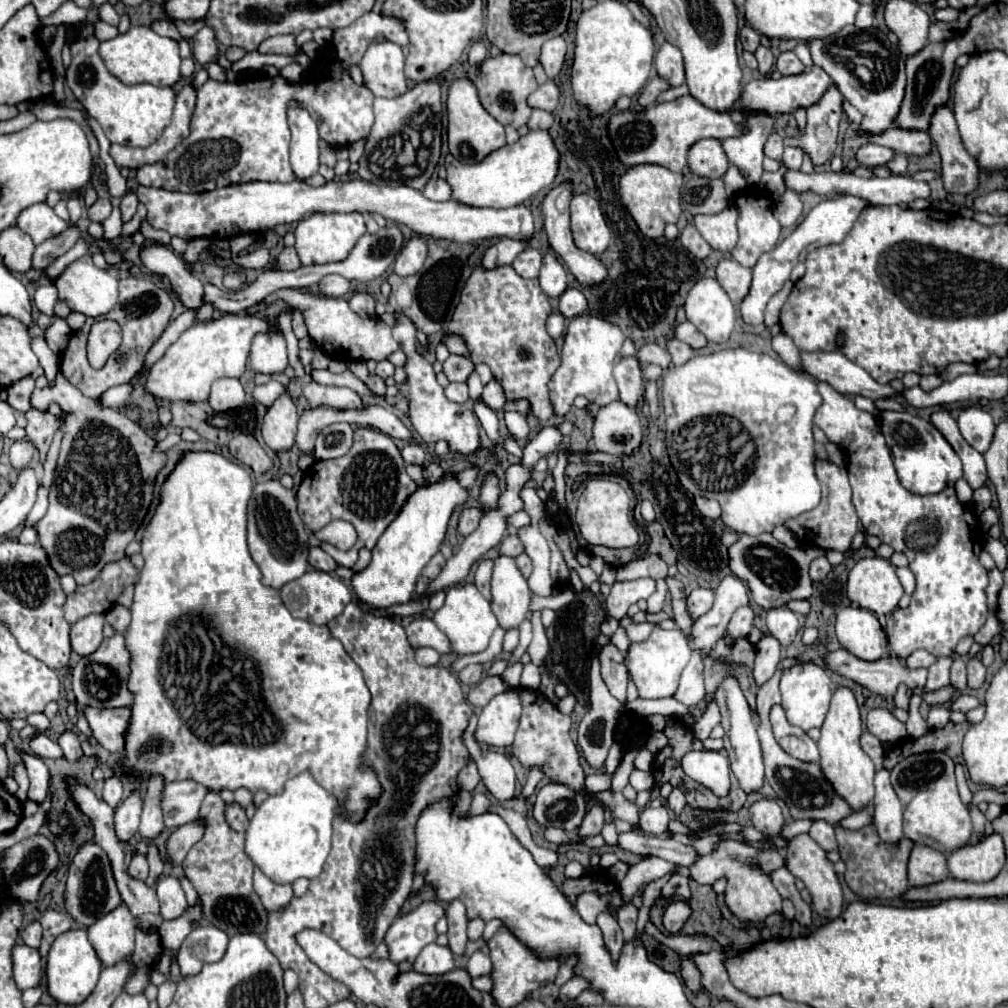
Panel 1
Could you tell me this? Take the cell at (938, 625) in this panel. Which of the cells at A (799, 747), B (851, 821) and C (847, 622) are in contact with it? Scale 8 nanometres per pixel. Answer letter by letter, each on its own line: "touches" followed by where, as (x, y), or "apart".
A: apart
B: apart
C: touches (887, 640)

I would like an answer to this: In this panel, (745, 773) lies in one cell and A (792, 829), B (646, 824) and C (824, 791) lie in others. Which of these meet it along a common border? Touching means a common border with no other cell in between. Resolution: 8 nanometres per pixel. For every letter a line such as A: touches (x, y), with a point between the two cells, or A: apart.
A: apart
B: apart
C: touches (760, 747)

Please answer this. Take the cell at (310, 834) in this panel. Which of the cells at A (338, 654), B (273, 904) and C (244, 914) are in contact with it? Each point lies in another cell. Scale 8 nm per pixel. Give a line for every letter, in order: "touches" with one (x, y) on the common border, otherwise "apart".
A: touches (315, 782)
B: touches (270, 879)
C: touches (245, 853)

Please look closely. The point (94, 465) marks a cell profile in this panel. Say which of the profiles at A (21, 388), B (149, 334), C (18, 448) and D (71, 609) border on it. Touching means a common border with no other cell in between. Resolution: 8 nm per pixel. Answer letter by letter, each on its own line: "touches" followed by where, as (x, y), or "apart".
A: touches (29, 397)
B: touches (76, 387)
C: apart
D: touches (101, 571)

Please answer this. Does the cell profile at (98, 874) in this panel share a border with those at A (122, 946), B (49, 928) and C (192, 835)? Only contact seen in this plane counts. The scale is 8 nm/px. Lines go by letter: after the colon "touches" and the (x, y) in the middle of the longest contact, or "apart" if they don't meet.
A: touches (104, 915)
B: touches (69, 916)
C: apart

